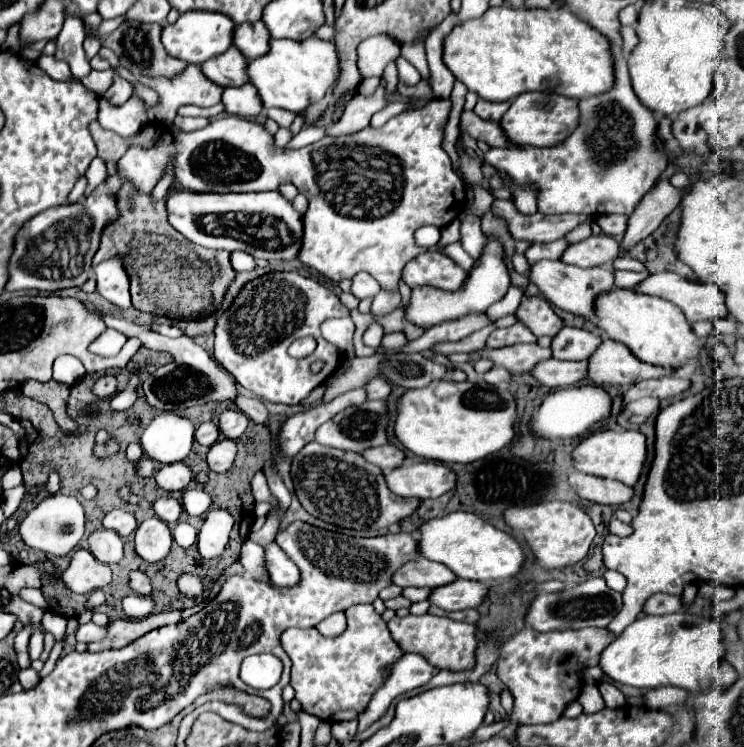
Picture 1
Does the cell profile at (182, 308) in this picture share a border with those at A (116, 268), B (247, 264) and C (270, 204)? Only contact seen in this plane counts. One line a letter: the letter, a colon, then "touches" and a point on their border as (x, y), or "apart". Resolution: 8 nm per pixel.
A: touches (125, 270)
B: touches (230, 262)
C: touches (183, 234)

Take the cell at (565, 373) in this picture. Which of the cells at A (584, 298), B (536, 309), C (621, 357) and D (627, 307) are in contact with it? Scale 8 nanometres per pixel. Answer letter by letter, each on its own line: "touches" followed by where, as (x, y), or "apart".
A: apart
B: apart
C: touches (586, 370)
D: apart

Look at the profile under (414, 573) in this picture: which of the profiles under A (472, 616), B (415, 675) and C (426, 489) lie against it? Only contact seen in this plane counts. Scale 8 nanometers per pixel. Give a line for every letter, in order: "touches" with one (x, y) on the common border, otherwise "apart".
A: apart
B: apart
C: apart

